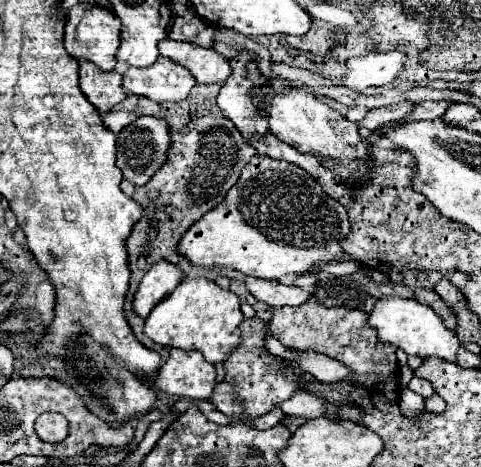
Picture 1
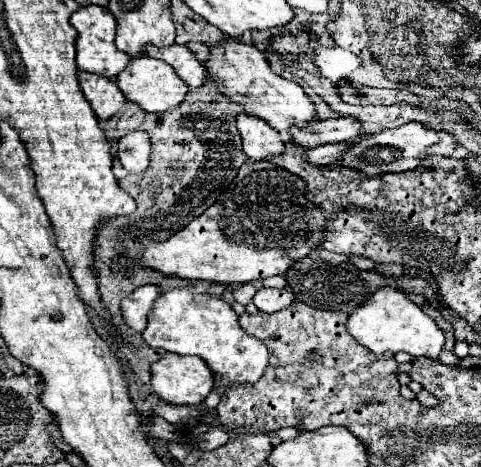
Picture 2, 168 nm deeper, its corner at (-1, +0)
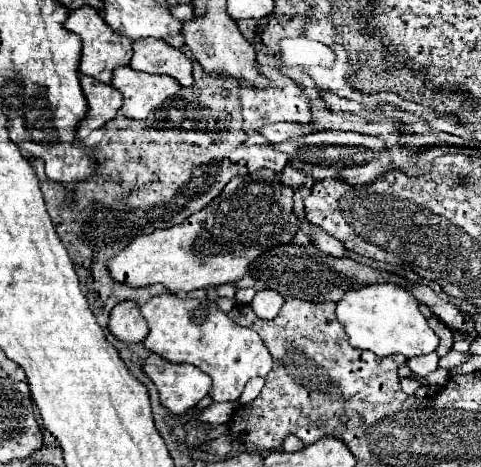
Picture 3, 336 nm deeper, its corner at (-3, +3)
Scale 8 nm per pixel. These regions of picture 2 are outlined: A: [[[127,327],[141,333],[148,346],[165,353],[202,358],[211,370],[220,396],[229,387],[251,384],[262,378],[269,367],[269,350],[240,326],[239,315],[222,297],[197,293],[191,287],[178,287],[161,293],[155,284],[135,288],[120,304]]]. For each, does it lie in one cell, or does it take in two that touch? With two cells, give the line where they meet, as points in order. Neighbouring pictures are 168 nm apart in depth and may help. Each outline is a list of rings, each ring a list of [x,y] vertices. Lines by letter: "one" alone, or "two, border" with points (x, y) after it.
A: two, border (161, 293), (153, 301), (146, 316), (146, 326), (141, 333)

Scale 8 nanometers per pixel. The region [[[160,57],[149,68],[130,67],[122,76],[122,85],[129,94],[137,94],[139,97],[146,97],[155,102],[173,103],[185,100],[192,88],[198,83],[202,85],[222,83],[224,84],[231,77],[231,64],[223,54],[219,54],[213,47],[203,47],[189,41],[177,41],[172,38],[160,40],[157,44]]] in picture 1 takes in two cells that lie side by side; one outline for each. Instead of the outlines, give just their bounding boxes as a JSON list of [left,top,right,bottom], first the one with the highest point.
[[157,37,231,84],[122,56,197,103]]

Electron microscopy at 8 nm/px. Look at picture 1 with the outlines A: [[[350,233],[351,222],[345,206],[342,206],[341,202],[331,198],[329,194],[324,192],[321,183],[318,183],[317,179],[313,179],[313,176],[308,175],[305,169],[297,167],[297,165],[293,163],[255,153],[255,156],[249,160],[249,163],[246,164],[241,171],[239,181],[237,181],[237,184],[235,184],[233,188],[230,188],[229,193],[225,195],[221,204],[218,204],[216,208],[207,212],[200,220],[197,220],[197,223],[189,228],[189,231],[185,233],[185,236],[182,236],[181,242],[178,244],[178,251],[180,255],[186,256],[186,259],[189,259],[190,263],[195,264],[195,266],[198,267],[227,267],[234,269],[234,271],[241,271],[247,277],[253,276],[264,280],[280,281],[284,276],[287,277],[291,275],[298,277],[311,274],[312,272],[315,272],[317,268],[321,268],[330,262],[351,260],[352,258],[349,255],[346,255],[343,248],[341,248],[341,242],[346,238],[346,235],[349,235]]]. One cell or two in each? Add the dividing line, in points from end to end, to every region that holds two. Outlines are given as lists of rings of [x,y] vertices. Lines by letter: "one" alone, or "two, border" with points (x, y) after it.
A: one

